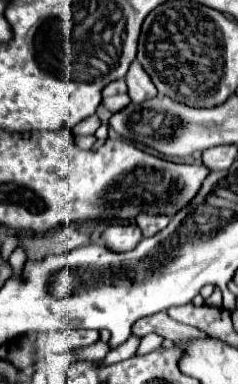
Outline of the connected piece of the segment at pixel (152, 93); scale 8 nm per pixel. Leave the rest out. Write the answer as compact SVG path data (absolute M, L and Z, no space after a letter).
M132 61L130 71L126 73L126 85L128 85L128 95L132 99L132 103L140 103L146 101L148 97L156 97L156 87L150 81L148 73L142 69L142 65L138 61Z

